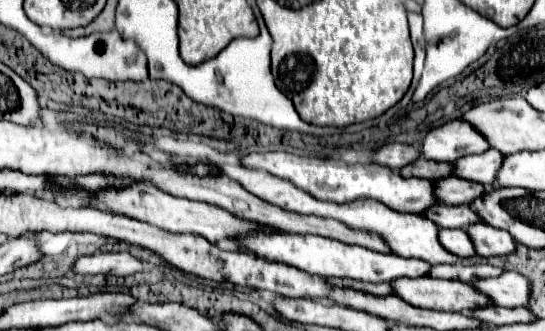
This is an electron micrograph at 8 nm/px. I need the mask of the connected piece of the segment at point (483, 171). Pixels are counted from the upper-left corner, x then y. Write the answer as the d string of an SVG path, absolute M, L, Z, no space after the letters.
M488 149L486 153L480 155L466 155L464 159L456 159L452 163L454 165L452 175L484 185L494 185L502 157L504 155L496 149Z

